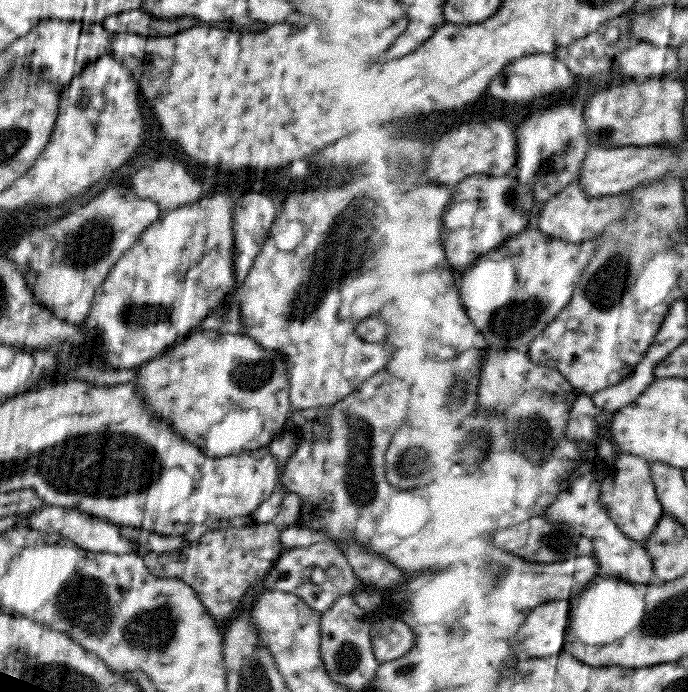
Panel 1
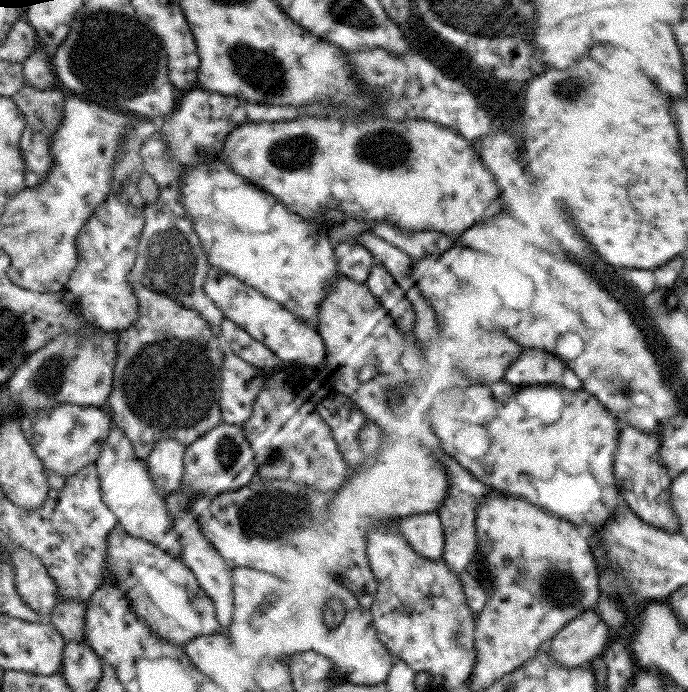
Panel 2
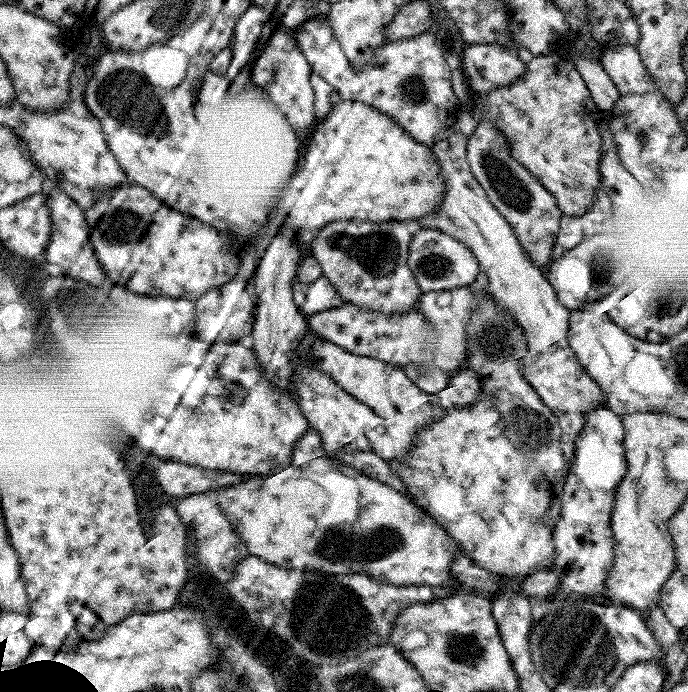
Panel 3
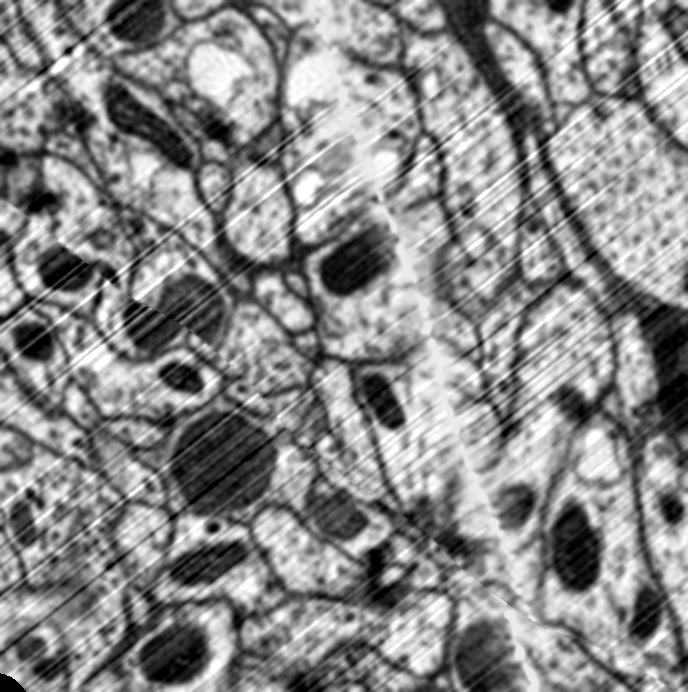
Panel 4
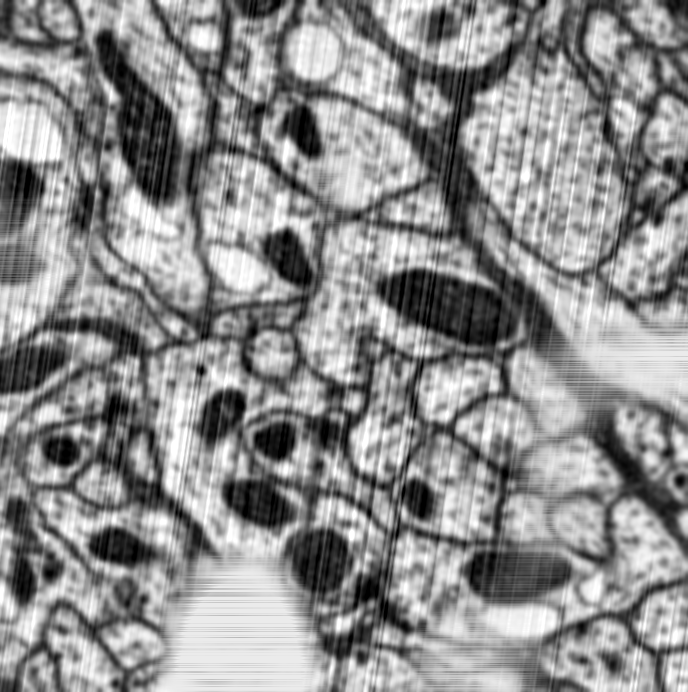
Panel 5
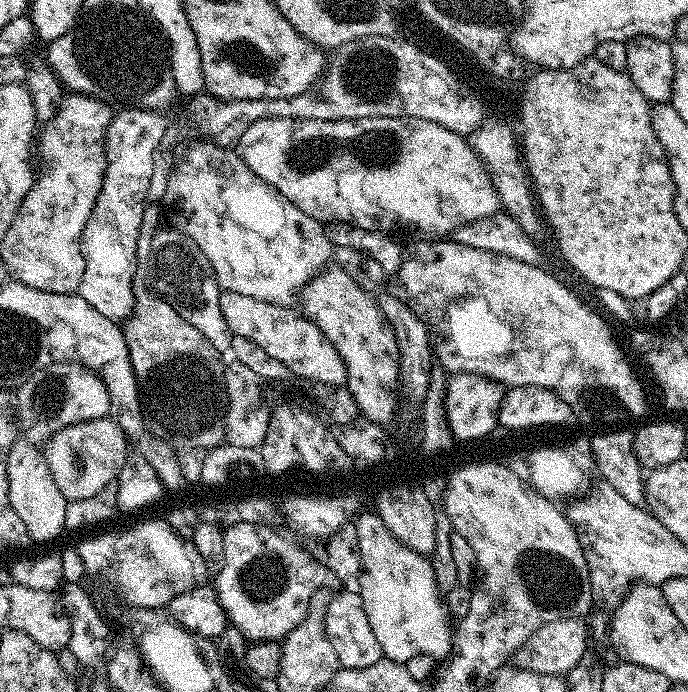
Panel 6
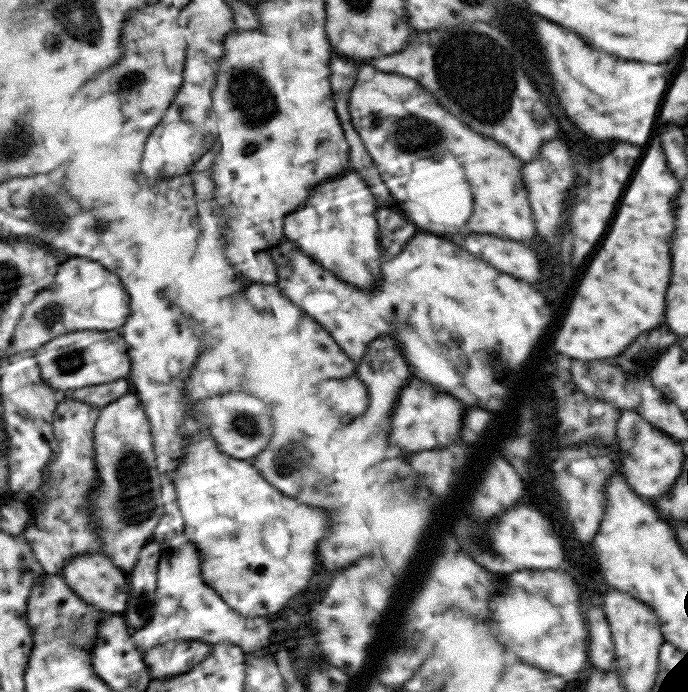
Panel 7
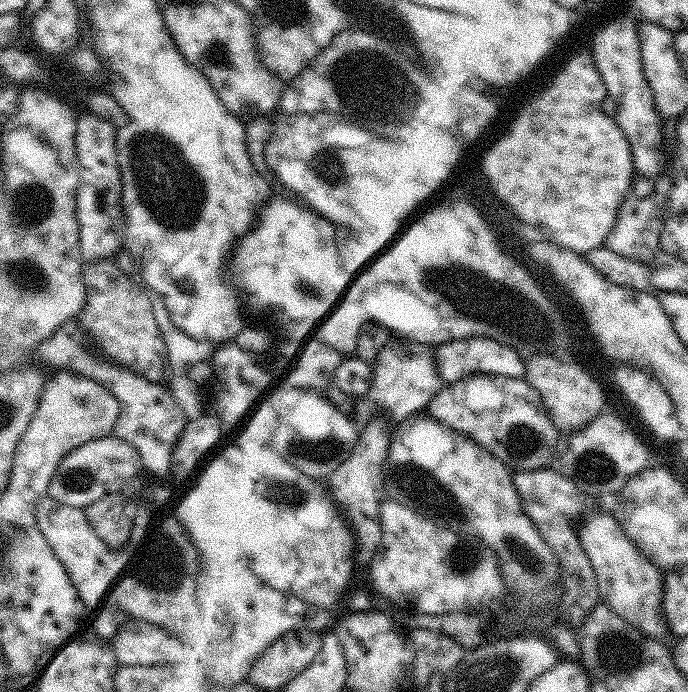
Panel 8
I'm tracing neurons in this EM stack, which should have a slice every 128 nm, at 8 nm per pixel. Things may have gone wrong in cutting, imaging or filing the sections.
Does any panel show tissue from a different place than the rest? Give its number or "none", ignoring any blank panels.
none

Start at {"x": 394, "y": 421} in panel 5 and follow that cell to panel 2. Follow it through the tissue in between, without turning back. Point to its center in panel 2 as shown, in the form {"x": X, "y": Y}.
{"x": 483, "y": 357}

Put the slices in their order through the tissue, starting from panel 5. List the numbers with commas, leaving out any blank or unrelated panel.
5, 1, 8, 7, 3, 6, 2, 4

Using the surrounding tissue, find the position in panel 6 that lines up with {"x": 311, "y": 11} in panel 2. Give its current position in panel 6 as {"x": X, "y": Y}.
{"x": 319, "y": 10}

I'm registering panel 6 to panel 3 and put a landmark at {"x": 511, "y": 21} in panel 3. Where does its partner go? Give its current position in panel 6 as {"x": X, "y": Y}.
{"x": 167, "y": 663}

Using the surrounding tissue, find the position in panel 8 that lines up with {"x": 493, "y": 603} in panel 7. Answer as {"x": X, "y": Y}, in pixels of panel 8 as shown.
{"x": 632, "y": 521}

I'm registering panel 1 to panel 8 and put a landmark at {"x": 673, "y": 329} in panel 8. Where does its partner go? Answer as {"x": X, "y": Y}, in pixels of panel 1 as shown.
{"x": 468, "y": 20}

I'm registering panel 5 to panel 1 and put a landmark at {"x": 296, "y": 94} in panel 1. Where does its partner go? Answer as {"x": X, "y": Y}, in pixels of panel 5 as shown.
{"x": 572, "y": 202}

